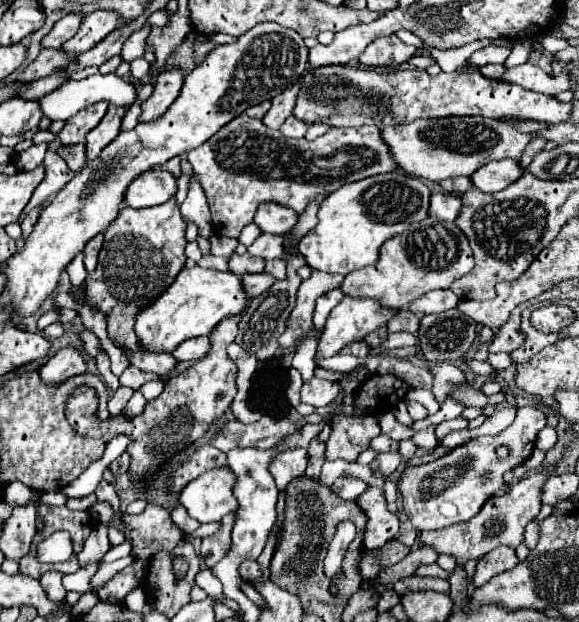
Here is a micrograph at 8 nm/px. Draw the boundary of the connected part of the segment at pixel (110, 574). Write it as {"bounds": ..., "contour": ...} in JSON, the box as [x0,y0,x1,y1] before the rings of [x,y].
{"bounds":[91,556,133,594],"contour":[[[127,556],[127,558],[121,558],[117,562],[111,562],[111,564],[101,564],[99,570],[97,570],[97,574],[91,578],[91,594],[97,594],[109,580],[113,580],[131,562],[133,562],[133,558]]]}

